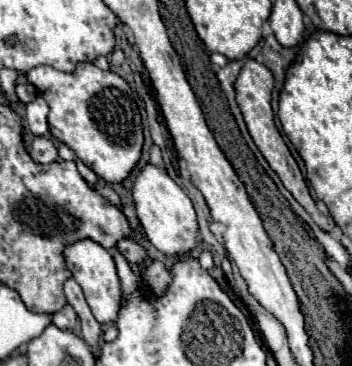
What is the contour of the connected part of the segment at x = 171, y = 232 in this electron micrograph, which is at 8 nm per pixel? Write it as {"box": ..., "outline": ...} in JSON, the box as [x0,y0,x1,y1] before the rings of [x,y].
{"box":[133,162,197,256],"outline":[[[151,162],[139,170],[133,182],[133,200],[137,208],[137,218],[155,248],[167,256],[179,256],[189,252],[197,242],[197,218],[189,196],[177,186],[177,182],[159,166]]]}

